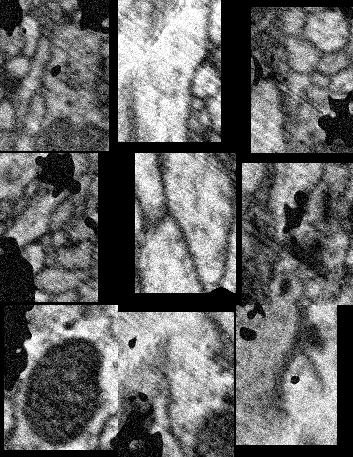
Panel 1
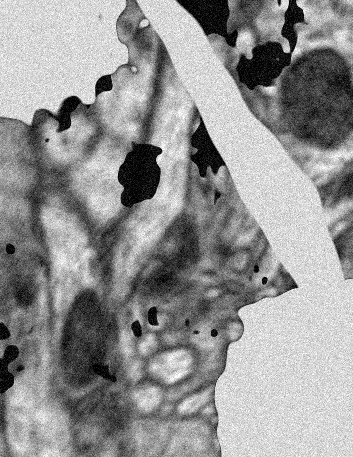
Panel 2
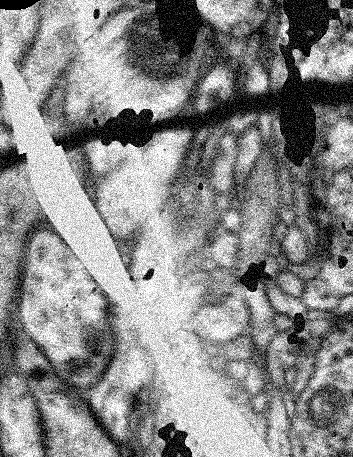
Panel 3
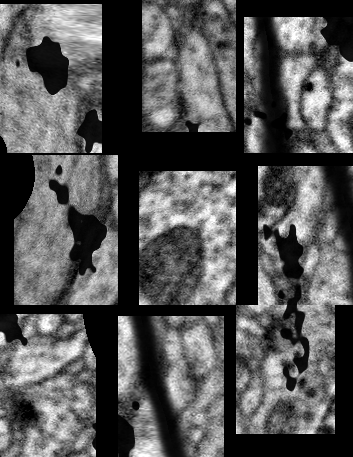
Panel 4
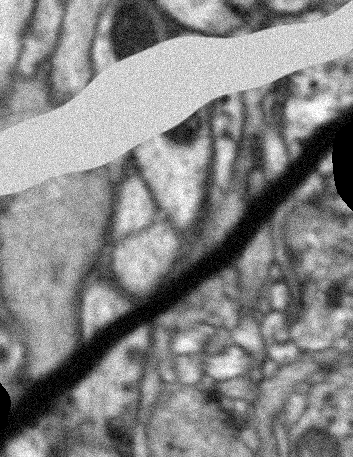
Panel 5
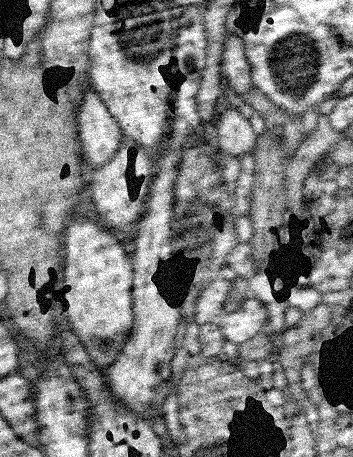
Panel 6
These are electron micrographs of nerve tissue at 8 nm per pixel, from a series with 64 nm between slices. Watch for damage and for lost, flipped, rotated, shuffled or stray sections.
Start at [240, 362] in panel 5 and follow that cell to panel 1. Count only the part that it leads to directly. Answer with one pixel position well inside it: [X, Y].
[328, 28]

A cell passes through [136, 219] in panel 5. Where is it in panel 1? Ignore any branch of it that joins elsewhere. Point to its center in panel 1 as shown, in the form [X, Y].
[301, 389]

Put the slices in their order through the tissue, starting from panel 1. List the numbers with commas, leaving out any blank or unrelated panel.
1, 2, 4, 3, 6, 5

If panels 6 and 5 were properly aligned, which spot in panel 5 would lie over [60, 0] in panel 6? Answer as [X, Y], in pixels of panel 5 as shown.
[70, 11]

